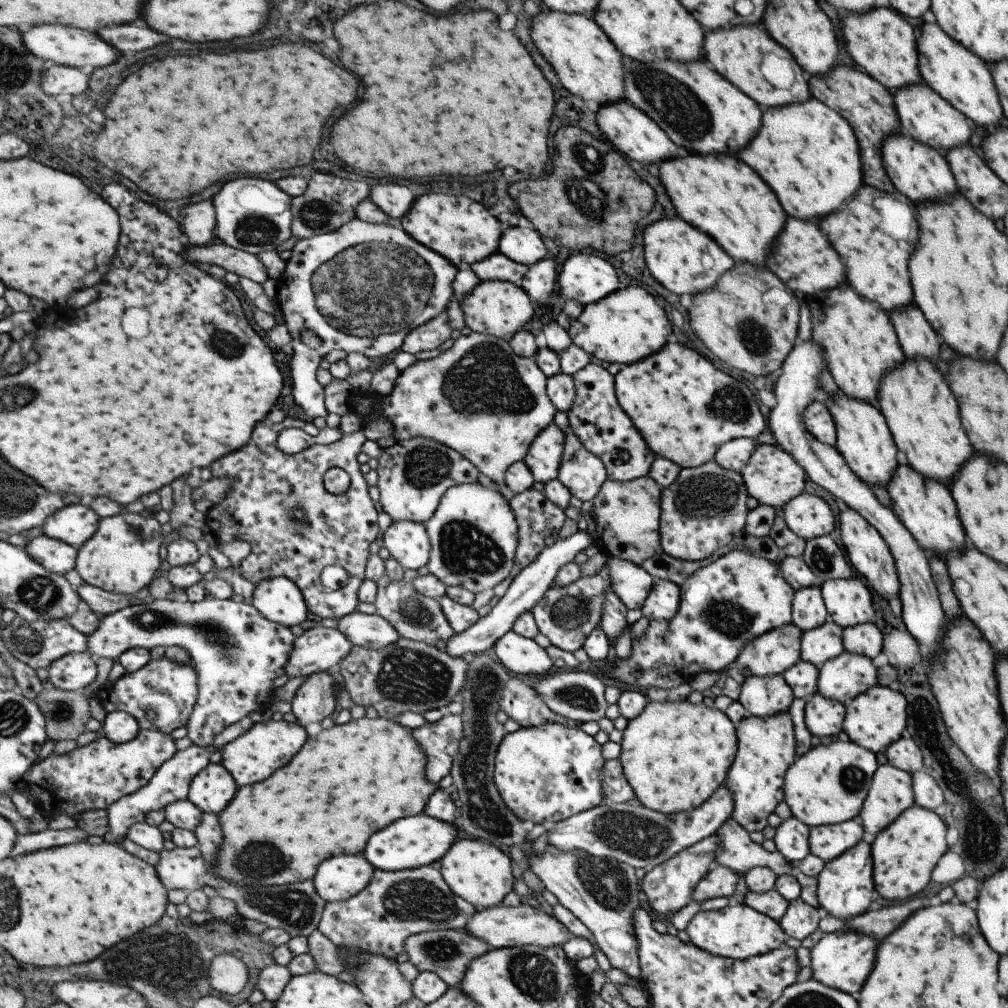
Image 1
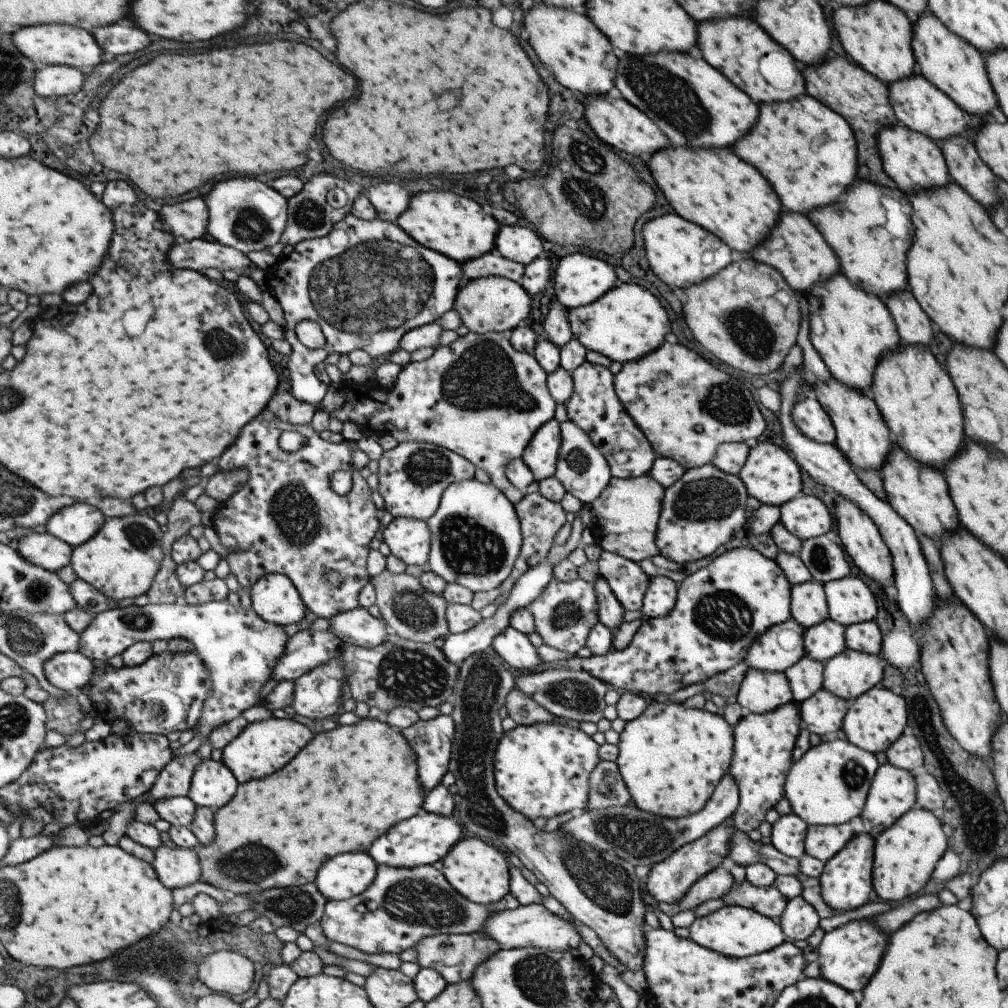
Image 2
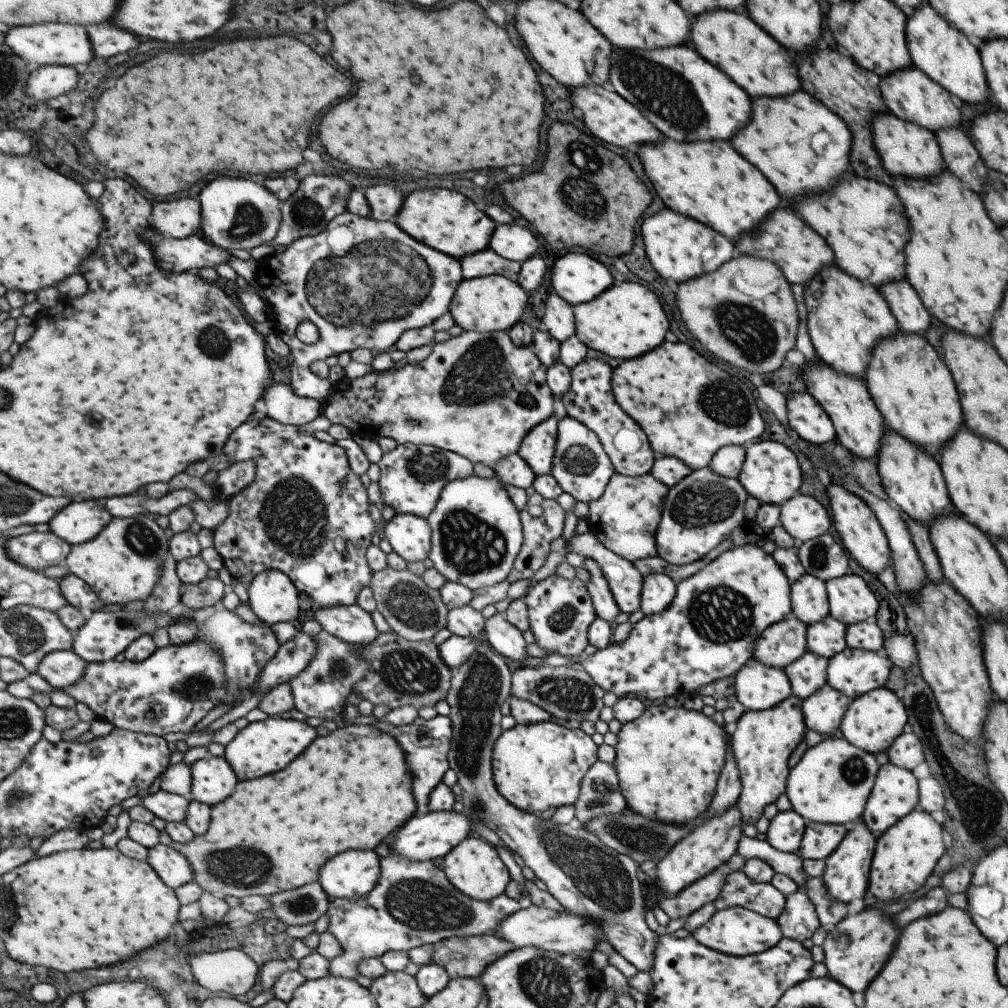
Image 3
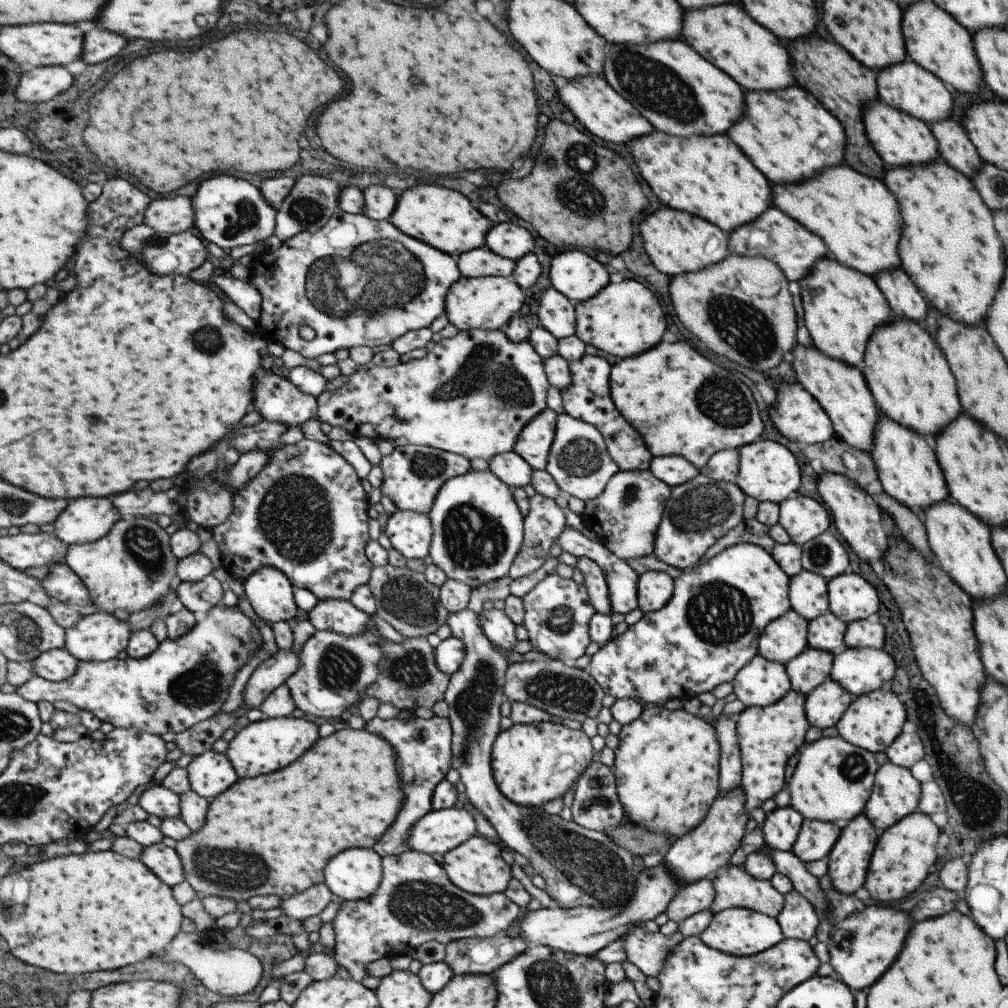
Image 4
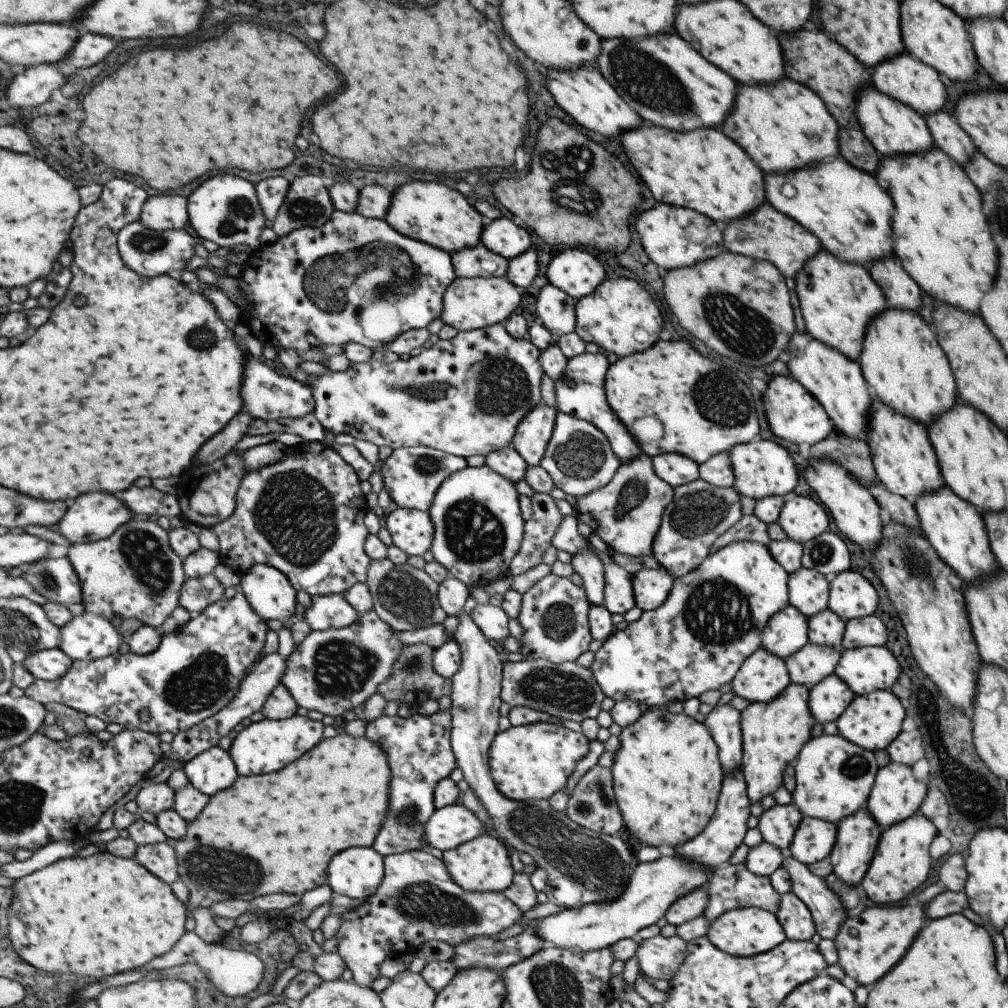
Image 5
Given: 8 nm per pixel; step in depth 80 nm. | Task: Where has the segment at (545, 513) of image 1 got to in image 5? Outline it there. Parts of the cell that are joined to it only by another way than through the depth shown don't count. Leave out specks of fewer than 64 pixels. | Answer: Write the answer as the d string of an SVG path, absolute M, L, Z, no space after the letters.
M533 493L530 497L532 511L522 526L519 550L509 563L509 574L515 576L541 563L541 554L550 545L562 519L555 502L547 493Z

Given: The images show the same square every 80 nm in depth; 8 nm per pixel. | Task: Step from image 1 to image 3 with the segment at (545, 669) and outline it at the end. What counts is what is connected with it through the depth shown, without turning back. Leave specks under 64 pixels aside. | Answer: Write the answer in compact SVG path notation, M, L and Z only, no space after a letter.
M502 613L484 619L482 632L490 647L503 658L517 664L529 663L520 630L507 622Z

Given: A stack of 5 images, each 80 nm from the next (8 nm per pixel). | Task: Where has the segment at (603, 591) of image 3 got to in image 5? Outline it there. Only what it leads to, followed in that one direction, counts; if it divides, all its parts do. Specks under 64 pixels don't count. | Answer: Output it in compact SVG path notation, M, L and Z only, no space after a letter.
M585 545L571 555L570 564L575 574L582 580L586 599L591 605L602 605L604 589L604 568L601 559L592 551L591 545Z

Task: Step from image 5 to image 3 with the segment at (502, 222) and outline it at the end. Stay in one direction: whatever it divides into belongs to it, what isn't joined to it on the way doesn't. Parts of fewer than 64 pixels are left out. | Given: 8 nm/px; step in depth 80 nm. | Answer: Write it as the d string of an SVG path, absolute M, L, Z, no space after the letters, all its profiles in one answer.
M496 224L488 247L501 258L522 263L536 254L537 240L533 233L519 224Z

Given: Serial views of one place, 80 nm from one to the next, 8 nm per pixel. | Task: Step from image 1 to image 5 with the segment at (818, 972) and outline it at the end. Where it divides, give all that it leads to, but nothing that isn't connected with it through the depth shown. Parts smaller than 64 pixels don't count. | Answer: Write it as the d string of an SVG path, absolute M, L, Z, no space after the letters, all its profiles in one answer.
M925 904L914 906L871 905L859 915L845 918L832 939L837 950L837 964L858 985L867 988L885 976L901 960L915 934L927 922Z

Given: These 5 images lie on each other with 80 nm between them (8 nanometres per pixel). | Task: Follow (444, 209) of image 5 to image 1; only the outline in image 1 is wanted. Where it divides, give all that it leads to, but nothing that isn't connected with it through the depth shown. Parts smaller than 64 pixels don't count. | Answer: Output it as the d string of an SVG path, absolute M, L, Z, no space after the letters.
M423 194L415 198L415 202L399 219L401 228L416 243L431 249L443 256L456 268L469 266L475 261L484 259L494 253L501 234L500 222L477 202L465 196L449 196L449 194Z

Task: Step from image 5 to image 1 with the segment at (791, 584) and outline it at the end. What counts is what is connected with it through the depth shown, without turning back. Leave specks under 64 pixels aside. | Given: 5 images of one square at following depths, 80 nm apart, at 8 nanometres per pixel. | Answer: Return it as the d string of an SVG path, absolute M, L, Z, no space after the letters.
M819 586L794 591L791 603L791 623L800 631L806 631L827 621L827 613Z

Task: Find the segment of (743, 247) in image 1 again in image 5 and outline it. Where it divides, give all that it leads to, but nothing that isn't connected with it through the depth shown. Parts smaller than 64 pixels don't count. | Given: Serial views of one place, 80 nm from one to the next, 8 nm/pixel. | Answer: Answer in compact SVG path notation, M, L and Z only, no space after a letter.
M643 122L616 137L629 164L658 203L693 209L717 224L725 224L753 212L765 201L761 170L717 128L671 132Z

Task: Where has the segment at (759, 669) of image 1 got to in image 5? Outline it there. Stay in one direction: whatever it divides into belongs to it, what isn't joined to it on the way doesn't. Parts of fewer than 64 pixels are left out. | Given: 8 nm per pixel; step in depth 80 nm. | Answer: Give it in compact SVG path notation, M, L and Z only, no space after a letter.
M785 605L767 620L760 640L761 647L784 660L808 641L806 616L794 606Z

